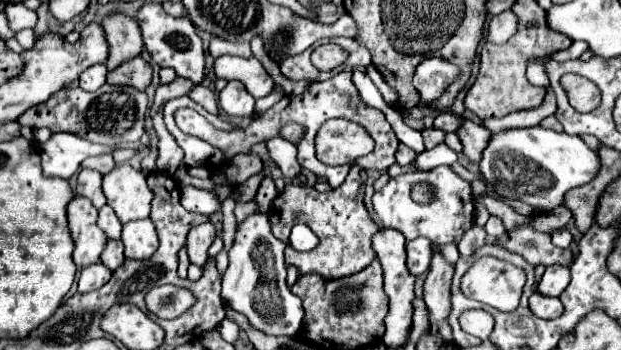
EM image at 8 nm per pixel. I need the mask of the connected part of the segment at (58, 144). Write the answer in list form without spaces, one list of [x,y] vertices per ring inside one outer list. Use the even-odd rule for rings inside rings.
[[[53,133],[49,141],[39,145],[41,167],[47,177],[69,179],[83,159],[101,153],[113,153],[115,147],[95,145],[73,133]]]

